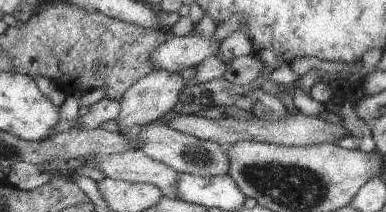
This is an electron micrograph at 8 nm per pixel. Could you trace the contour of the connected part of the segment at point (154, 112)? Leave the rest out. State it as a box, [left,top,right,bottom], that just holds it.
[115,70,186,132]

